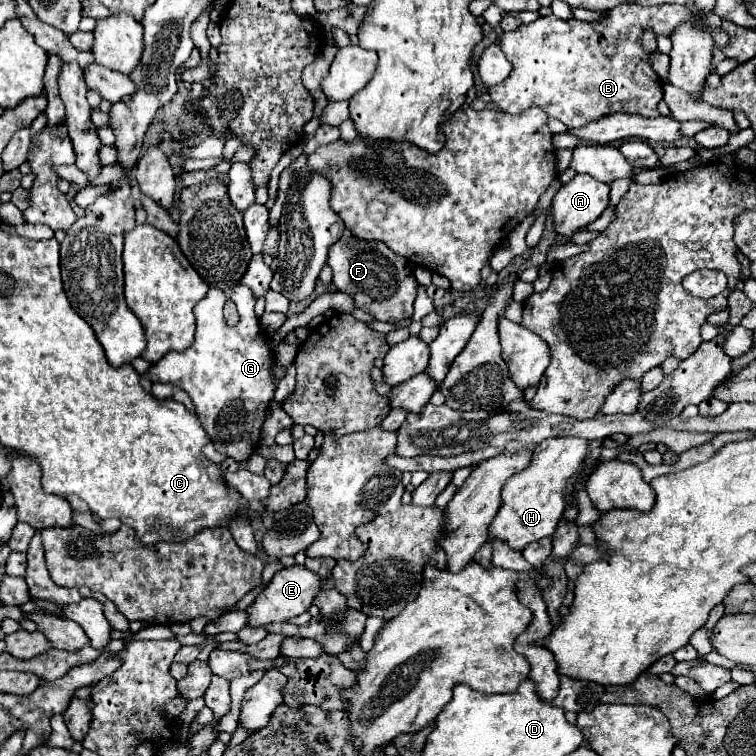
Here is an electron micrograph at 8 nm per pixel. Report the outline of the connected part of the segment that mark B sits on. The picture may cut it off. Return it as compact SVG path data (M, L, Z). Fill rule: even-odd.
M637 3L617 5L617 7L611 9L611 11L605 11L605 15L599 17L597 21L593 21L593 23L579 21L579 19L557 19L555 15L539 17L537 21L533 21L533 23L529 23L529 25L521 25L521 27L517 27L515 31L503 33L503 37L501 37L501 41L499 41L499 47L501 47L501 51L505 53L505 57L513 63L513 71L511 71L511 75L509 75L505 81L501 81L499 85L489 87L489 95L491 95L493 103L495 103L501 111L505 111L505 113L515 115L515 113L521 113L521 111L537 105L537 107L545 109L545 113L547 113L549 117L563 121L569 129L581 127L581 125L585 125L585 123L589 123L589 121L595 121L595 119L599 119L599 117L605 117L605 115L613 115L613 113L619 112L637 113L637 115L641 115L641 117L659 117L657 103L663 99L663 87L661 87L661 79L659 79L657 73L651 69L651 51L645 51L645 49L643 49L641 37L643 37L645 29L651 29L657 37L659 37L659 35L671 37L671 35L679 29L679 25L681 25L681 23L687 23L687 21L695 21L695 13L693 13L687 5L677 5L677 3L675 3L675 5L663 3L663 5L651 5L651 7L643 7L643 5L637 5Z

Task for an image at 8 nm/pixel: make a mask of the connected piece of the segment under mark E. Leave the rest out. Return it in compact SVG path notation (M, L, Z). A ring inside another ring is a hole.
M293 565L293 567L281 569L271 579L271 583L265 587L265 591L261 595L257 595L255 603L247 609L249 625L259 627L259 625L273 623L273 619L289 621L289 619L305 613L311 607L311 603L313 603L319 589L321 589L321 577L317 573L313 573L311 569L307 569L305 565Z

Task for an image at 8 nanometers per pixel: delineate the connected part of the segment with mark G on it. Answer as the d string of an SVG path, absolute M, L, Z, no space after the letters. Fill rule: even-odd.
M237 285L231 293L209 289L209 293L195 305L197 331L193 345L183 353L167 353L167 357L153 363L145 373L153 383L171 383L181 387L191 397L195 413L215 449L239 463L257 449L265 409L279 383L273 351L253 307L255 297L245 285ZM227 297L237 303L239 311L239 323L233 327L223 319L223 303Z

